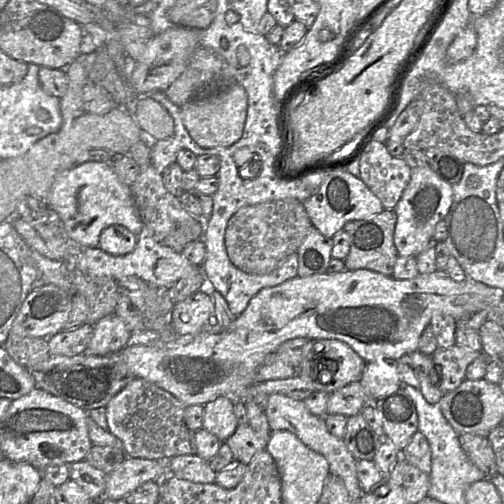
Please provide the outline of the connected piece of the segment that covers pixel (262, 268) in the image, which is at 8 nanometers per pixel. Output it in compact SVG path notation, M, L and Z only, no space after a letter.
M285 199L245 206L231 216L224 242L231 263L240 270L265 275L275 270L286 257L297 254L299 246L314 228L302 202Z

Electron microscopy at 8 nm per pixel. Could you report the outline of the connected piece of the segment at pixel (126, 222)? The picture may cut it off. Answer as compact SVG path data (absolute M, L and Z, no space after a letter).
M82 163L60 173L45 201L60 217L68 236L84 246L98 247L101 232L111 225L124 226L136 236L142 233L130 185L120 181L109 163Z

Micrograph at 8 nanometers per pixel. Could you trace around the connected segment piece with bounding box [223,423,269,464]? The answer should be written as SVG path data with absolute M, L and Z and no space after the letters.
M244 423L223 443L230 447L239 463L248 464L256 453L266 450L268 438L269 436L262 436L248 423Z

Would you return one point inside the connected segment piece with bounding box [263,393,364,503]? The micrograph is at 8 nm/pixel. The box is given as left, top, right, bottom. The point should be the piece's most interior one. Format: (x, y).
(283, 413)

